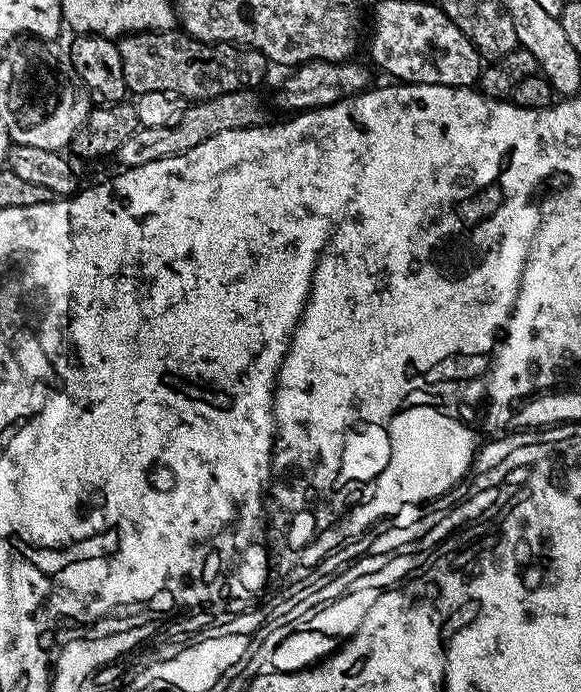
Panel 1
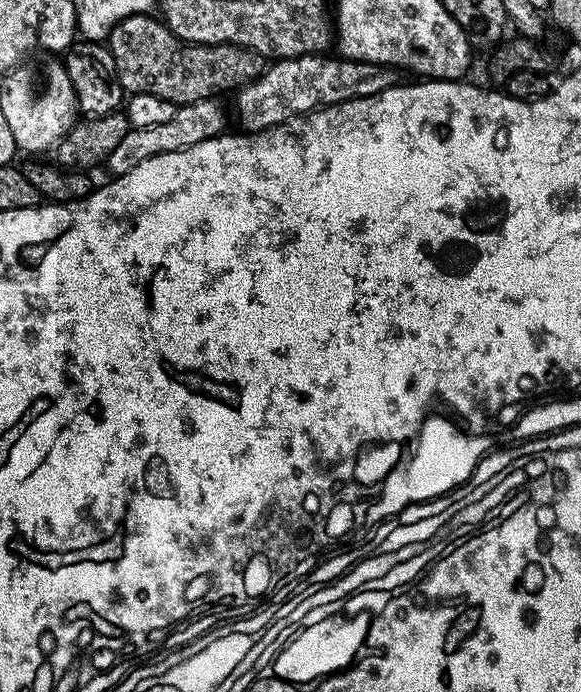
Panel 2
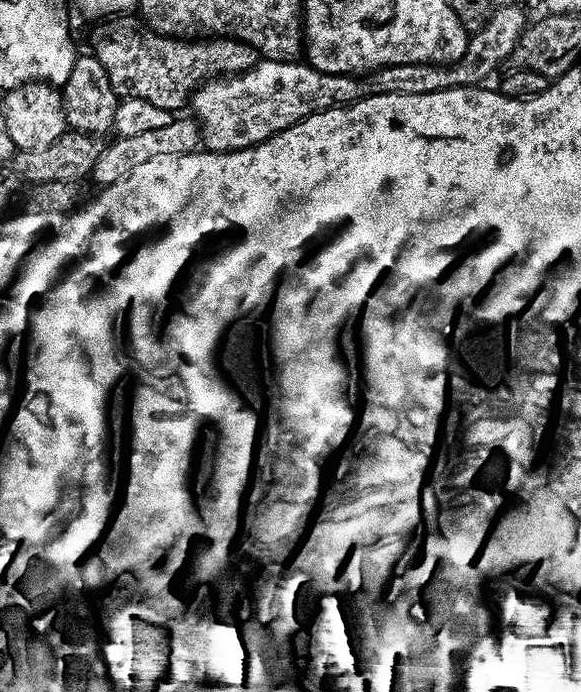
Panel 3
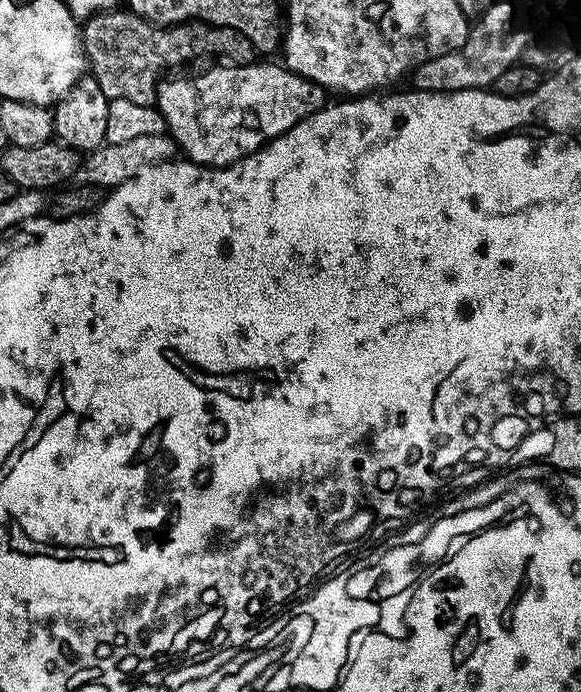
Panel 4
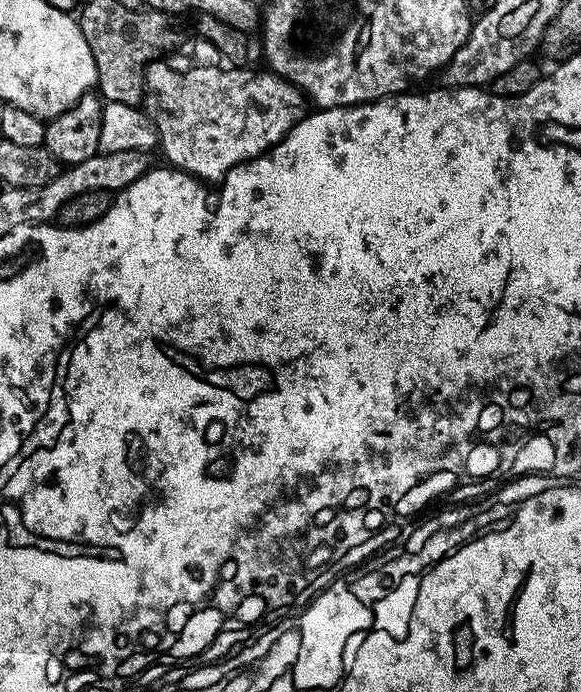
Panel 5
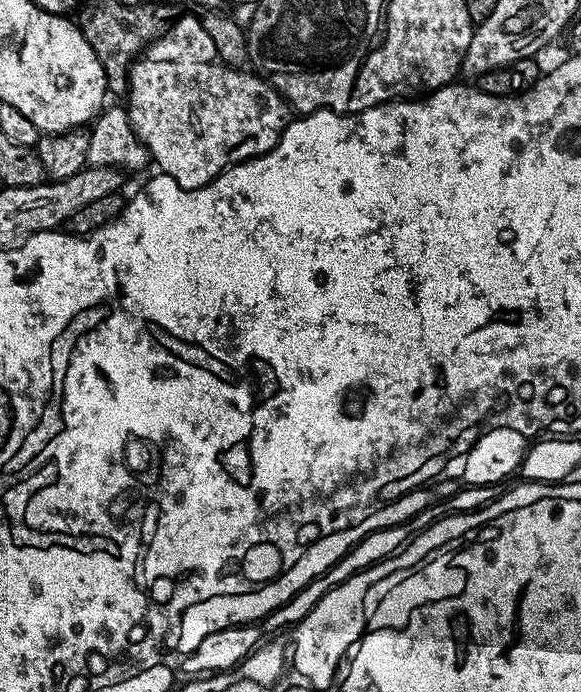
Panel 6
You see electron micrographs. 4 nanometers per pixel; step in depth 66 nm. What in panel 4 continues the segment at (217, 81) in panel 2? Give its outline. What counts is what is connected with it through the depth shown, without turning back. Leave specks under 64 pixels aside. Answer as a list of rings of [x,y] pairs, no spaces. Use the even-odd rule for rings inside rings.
[[[109,10],[98,12],[90,19],[83,21],[82,39],[87,67],[95,76],[98,86],[102,86],[102,94],[106,98],[117,100],[126,98],[126,102],[138,102],[138,106],[153,106],[156,102],[157,87],[165,75],[167,68],[176,68],[187,60],[196,60],[199,56],[221,56],[221,61],[229,65],[251,64],[257,59],[258,53],[246,34],[238,34],[238,30],[229,28],[211,28],[209,24],[174,24],[161,26],[151,24],[142,16],[136,16],[127,10]]]

